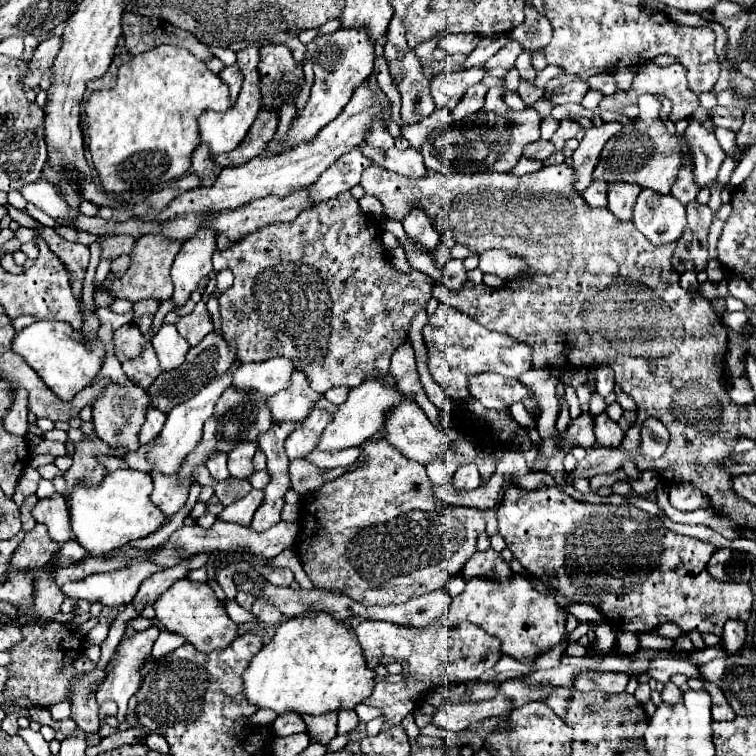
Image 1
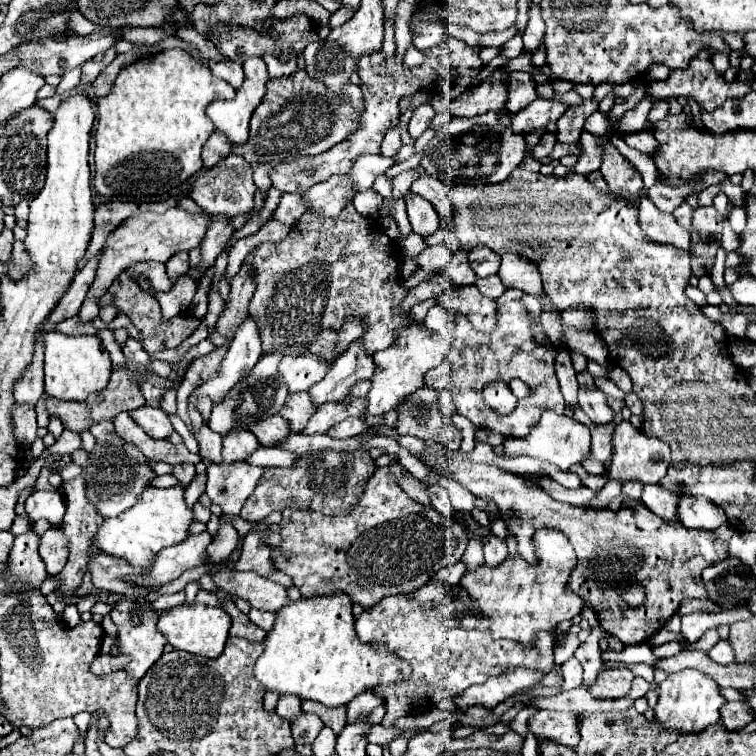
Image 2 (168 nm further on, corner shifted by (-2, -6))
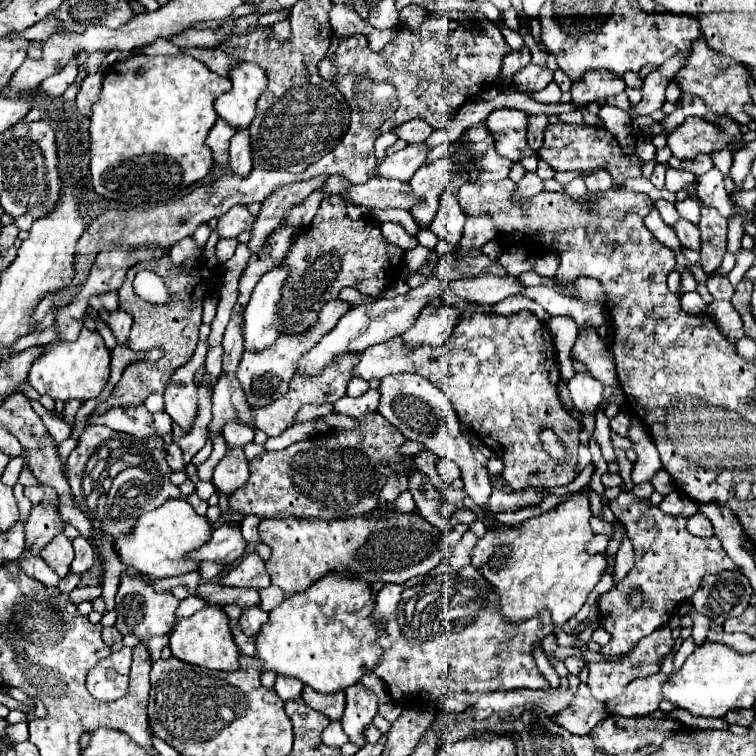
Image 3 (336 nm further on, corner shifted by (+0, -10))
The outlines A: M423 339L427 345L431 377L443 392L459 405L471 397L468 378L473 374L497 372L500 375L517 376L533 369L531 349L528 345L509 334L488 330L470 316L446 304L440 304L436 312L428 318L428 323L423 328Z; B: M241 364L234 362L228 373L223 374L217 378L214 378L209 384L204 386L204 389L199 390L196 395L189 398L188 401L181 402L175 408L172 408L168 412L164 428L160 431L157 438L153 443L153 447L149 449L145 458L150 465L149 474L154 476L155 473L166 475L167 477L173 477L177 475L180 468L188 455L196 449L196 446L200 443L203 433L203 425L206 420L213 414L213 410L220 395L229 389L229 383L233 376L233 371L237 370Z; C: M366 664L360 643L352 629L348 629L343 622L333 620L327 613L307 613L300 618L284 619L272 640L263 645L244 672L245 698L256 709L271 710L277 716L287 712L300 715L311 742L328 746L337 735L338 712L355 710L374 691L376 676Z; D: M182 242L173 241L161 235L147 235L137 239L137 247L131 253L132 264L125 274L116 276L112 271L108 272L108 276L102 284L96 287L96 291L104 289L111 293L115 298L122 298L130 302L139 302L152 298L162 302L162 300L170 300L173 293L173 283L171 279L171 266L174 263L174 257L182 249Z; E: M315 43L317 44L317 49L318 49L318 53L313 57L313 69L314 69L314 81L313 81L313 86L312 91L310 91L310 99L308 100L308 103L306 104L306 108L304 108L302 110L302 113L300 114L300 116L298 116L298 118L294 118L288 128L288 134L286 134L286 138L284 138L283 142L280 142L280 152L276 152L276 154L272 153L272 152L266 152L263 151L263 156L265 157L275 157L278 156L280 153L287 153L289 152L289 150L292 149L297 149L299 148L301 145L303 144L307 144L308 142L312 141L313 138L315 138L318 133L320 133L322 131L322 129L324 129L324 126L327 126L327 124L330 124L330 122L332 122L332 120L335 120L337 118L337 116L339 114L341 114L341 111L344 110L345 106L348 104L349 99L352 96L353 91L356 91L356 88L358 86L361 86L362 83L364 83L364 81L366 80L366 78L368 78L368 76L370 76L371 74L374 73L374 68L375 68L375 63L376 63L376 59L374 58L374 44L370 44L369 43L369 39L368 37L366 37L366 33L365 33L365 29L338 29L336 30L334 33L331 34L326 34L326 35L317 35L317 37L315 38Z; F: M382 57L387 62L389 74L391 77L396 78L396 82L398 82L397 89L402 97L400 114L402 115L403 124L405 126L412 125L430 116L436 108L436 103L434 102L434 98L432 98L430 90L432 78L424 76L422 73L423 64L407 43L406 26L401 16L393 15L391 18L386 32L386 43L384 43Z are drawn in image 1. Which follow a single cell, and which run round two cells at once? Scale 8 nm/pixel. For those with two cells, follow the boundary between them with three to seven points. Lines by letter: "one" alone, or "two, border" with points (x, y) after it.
A: one
B: one
C: two, border (337, 713), (327, 712), (316, 716), (305, 714), (302, 717)
D: one
E: one
F: one

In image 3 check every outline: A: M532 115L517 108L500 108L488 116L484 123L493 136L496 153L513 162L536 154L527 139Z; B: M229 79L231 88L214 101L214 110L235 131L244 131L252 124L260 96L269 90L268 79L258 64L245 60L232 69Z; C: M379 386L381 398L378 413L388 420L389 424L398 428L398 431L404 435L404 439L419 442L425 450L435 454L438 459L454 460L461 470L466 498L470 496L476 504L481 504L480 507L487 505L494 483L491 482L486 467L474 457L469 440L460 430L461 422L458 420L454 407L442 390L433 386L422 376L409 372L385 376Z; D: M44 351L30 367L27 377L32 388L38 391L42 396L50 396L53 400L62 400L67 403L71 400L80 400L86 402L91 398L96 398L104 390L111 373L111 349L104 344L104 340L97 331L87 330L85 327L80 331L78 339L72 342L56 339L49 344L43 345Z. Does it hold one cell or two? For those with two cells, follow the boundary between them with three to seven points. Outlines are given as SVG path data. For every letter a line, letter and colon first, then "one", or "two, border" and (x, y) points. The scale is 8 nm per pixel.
A: one
B: one
C: one
D: one

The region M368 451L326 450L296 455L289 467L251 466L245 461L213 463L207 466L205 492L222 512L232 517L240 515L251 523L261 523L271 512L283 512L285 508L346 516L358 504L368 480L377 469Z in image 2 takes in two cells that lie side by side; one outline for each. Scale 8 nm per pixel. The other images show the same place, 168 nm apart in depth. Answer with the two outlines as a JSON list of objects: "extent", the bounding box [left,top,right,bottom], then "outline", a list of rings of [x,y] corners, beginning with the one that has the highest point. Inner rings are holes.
[{"extent":[240,451,377,523],"outline":[[[368,451],[312,452],[296,455],[289,467],[263,467],[262,477],[242,506],[240,517],[251,523],[261,523],[271,512],[283,512],[285,508],[321,512],[328,516],[346,516],[358,504],[368,480],[377,469]]]},{"extent":[205,461,263,517],"outline":[[[242,461],[213,463],[207,468],[205,492],[210,500],[232,517],[240,515],[242,506],[262,477],[263,467],[251,466]]]}]

